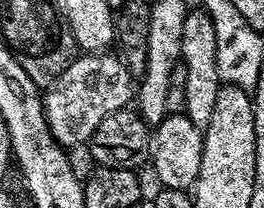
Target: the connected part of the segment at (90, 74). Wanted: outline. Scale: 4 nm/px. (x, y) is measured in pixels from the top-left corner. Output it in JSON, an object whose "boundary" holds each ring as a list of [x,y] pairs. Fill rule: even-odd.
{"boundary":[[[104,51],[90,55],[76,56],[69,67],[46,90],[43,110],[47,116],[47,125],[51,128],[53,139],[59,145],[70,147],[86,145],[93,131],[113,111],[126,109],[133,101],[133,76],[122,56]]]}

